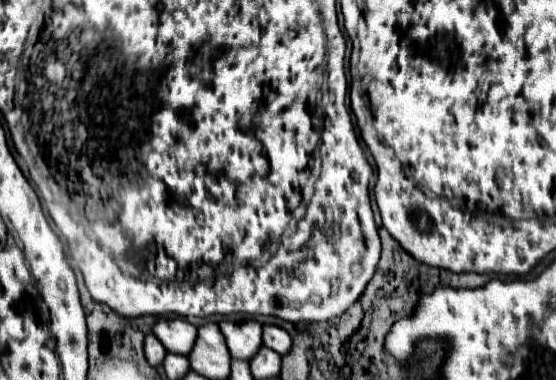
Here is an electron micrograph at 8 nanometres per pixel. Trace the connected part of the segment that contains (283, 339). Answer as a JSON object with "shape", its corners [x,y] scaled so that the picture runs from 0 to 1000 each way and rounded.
{"shape":[[[478,853],[478,858],[471,863],[471,905],[507,937],[507,932],[514,932],[514,921],[522,921],[525,889],[518,884],[514,868],[507,868],[507,863],[500,863],[500,858],[482,858],[482,853]]]}

